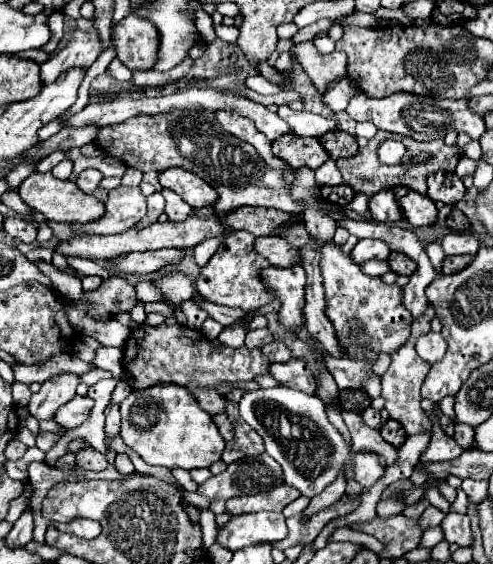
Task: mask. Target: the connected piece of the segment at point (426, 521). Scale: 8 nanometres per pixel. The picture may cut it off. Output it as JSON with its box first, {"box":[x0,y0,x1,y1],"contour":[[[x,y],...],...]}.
{"box":[419,505,445,529],"contour":[[[431,505],[431,507],[423,513],[423,517],[419,519],[419,525],[421,525],[423,529],[427,529],[427,527],[435,527],[435,525],[441,523],[441,519],[445,519],[445,513]]]}

